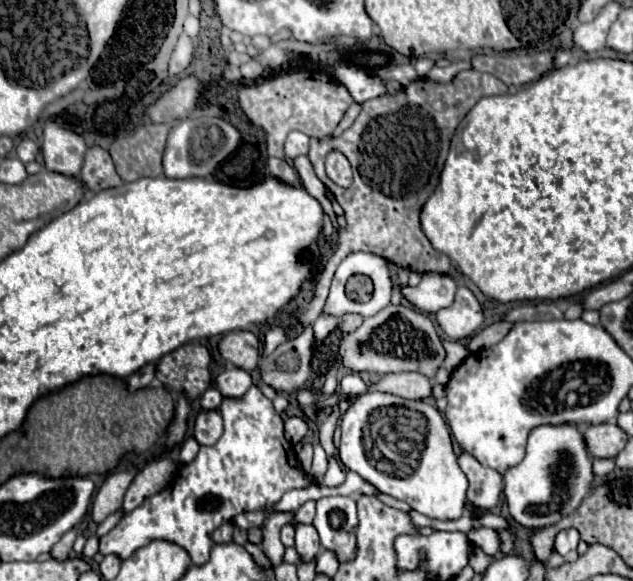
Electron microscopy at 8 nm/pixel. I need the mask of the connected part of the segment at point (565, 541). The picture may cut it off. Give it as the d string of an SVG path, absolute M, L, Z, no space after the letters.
M575 528L561 530L555 538L555 552L559 552L561 556L571 556L577 544L579 544L579 532Z

